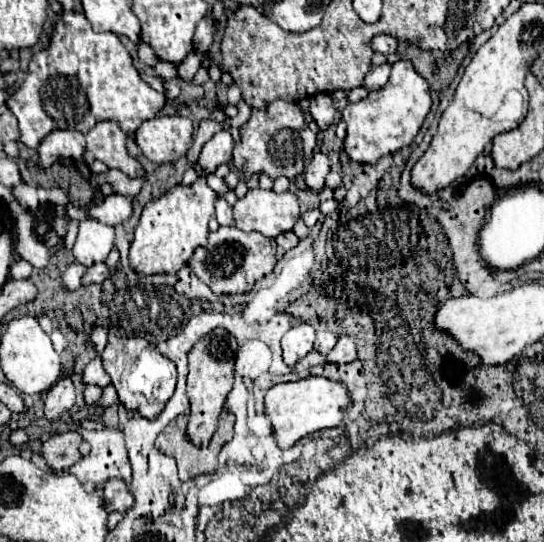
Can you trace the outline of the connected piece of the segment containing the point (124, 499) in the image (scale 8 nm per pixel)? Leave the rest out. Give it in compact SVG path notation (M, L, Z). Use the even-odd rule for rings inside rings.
M111 478L103 488L103 502L109 512L127 512L135 504L135 498L121 478Z

